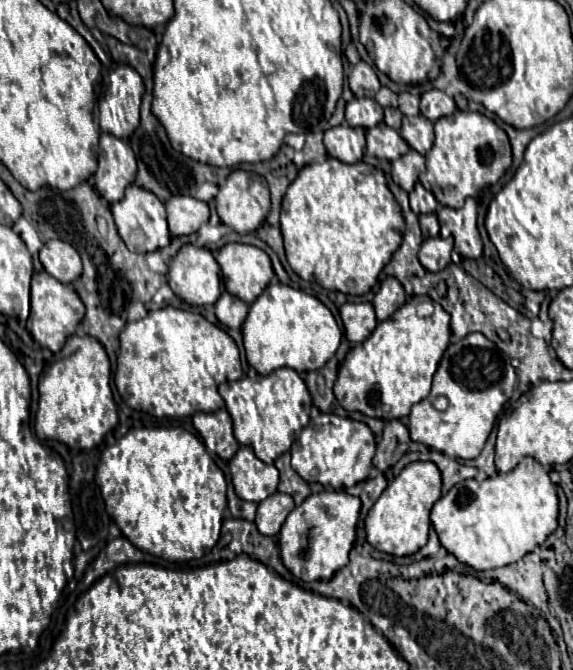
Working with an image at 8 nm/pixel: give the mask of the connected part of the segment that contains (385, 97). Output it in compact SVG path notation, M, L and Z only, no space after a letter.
M385 86L377 92L375 100L377 100L383 108L387 108L387 106L397 106L397 94L395 94L395 92L391 92L391 90L389 90L389 88L385 88Z

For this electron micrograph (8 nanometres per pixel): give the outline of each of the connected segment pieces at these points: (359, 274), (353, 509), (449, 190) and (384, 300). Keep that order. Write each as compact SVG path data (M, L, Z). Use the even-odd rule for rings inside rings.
M327 158L319 164L307 164L283 198L281 234L287 262L303 280L313 280L327 290L367 294L399 248L403 230L401 206L387 188L383 170L365 162L345 164ZM347 280L353 280L355 286L349 288Z
M345 492L311 494L285 520L279 532L279 550L285 568L303 582L329 580L339 568L347 566L349 550L355 542L361 500Z
M457 110L435 122L435 142L431 152L425 154L425 160L425 180L428 183L424 187L435 194L441 206L461 208L465 198L477 197L485 186L499 182L511 166L513 156L507 134L493 120L479 112Z
M385 278L385 282L381 282L379 292L373 298L373 306L377 312L377 320L387 320L399 306L403 306L407 300L407 294L403 290L403 286L399 284L399 280L395 278Z

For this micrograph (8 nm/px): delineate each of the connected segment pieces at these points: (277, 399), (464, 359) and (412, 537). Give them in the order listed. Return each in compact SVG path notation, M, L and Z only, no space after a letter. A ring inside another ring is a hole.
M279 368L267 376L257 376L255 380L243 378L237 382L225 382L219 386L219 394L231 414L237 442L251 446L255 456L265 464L273 464L285 454L293 444L293 436L297 436L297 432L310 421L309 390L301 376L291 368Z
M481 332L469 334L459 342L453 342L445 350L437 366L431 394L411 408L411 440L461 460L477 458L495 426L501 408L513 396L515 380L517 374L511 366L511 358L501 352L491 340L487 340ZM437 396L445 396L449 400L445 410L433 408L433 400Z
M411 462L401 470L399 476L385 488L379 500L369 510L364 527L367 542L381 552L393 556L411 556L427 544L427 534L431 528L431 508L441 498L441 472L433 462Z

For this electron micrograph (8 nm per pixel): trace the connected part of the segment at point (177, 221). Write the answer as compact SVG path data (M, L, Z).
M175 196L165 202L172 237L193 234L209 220L209 206L193 196Z

